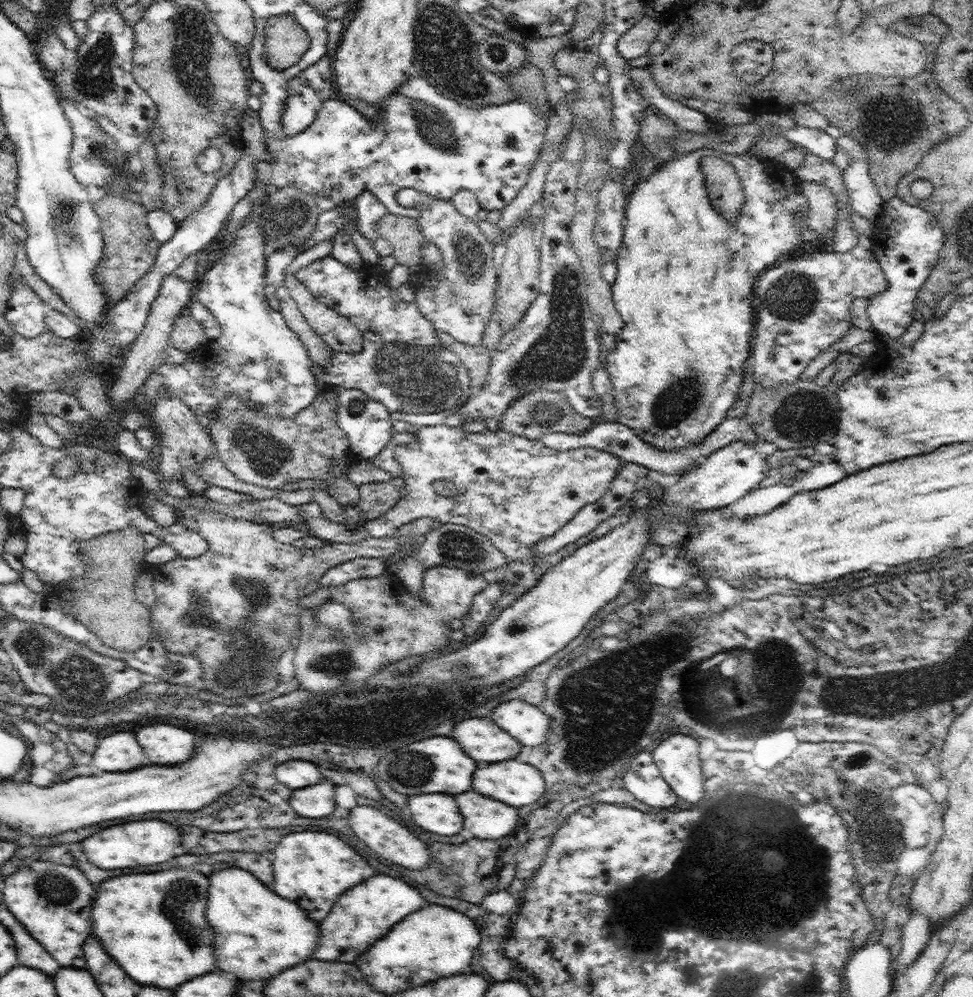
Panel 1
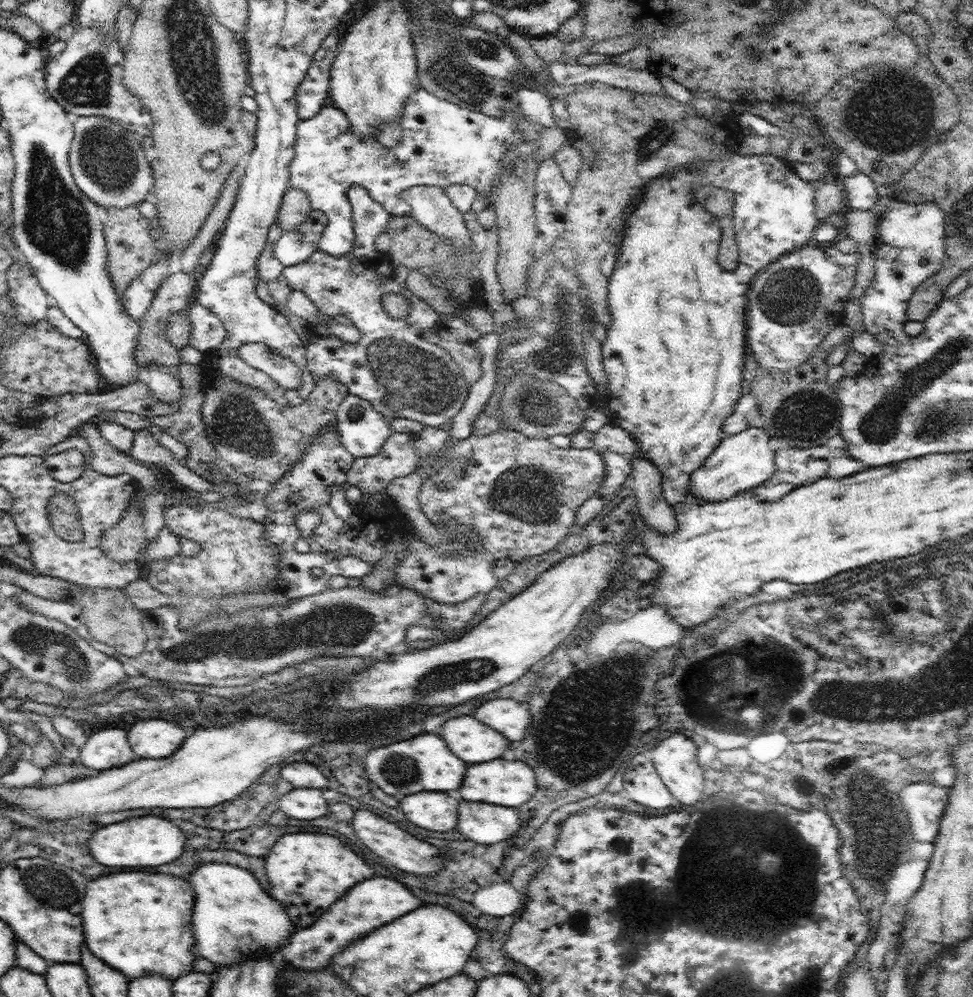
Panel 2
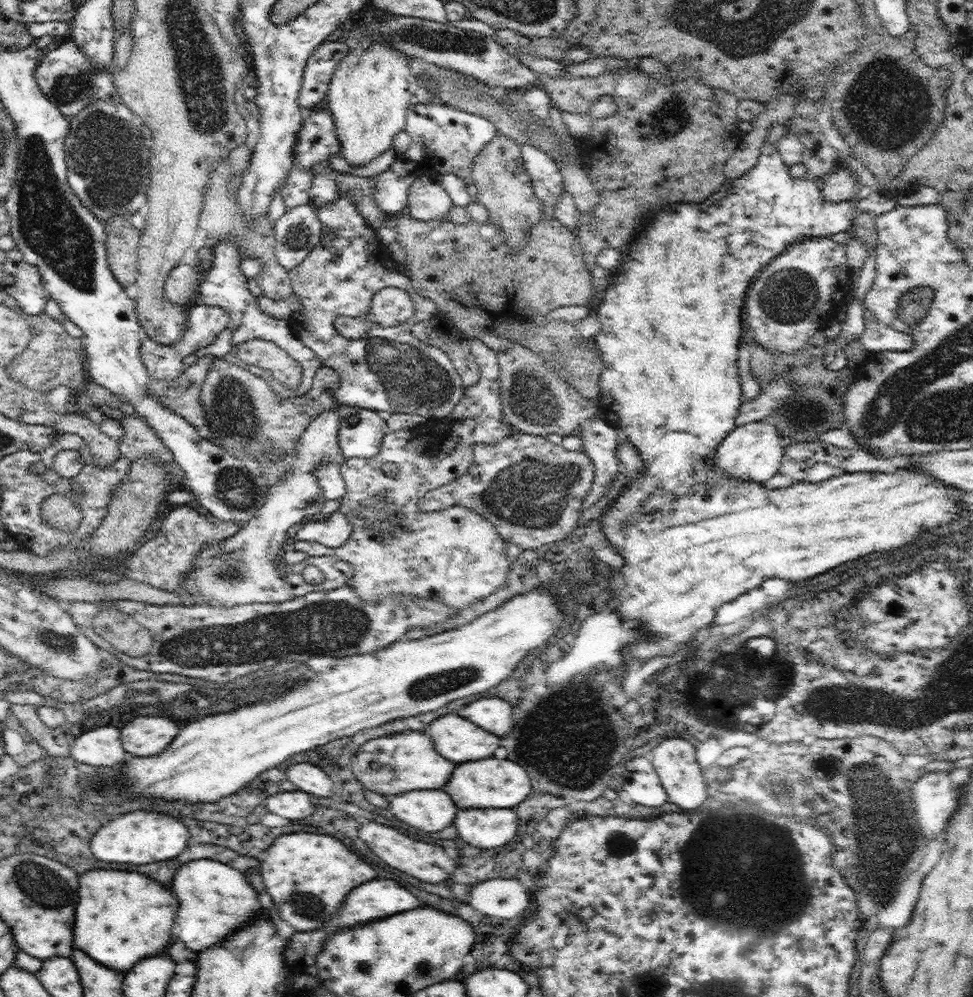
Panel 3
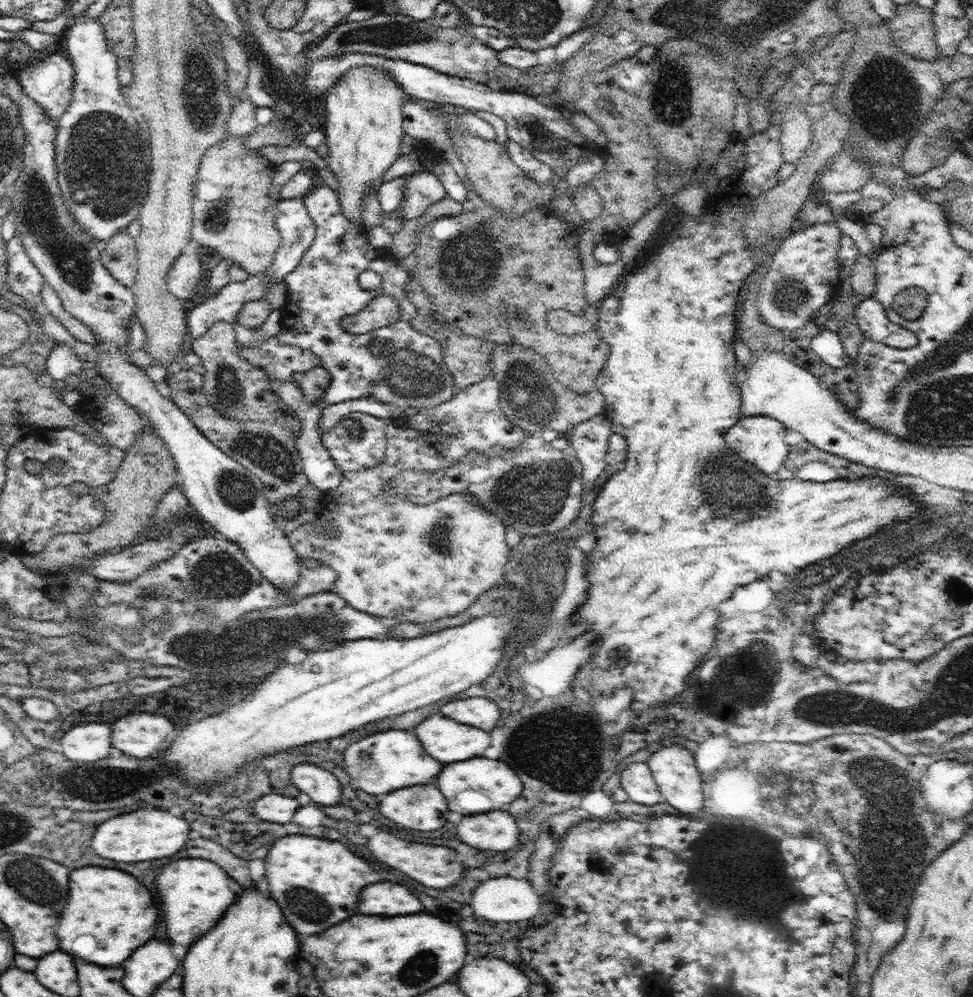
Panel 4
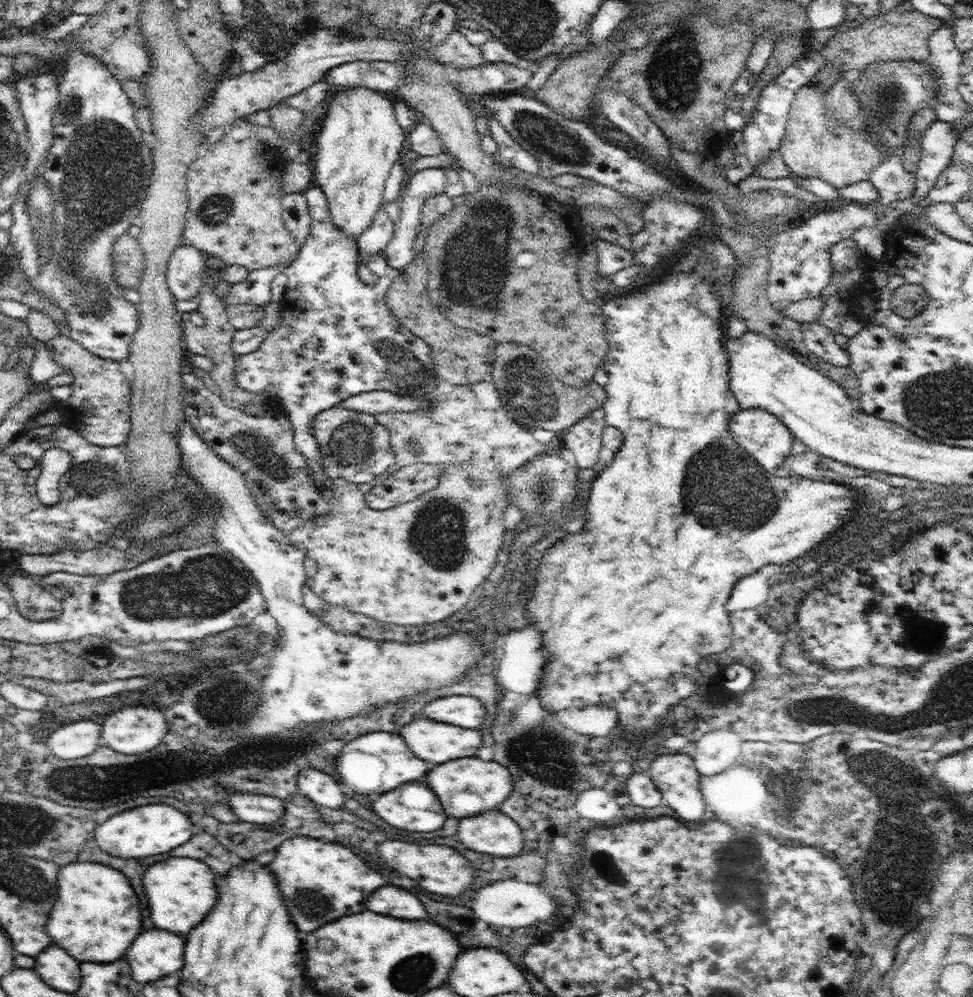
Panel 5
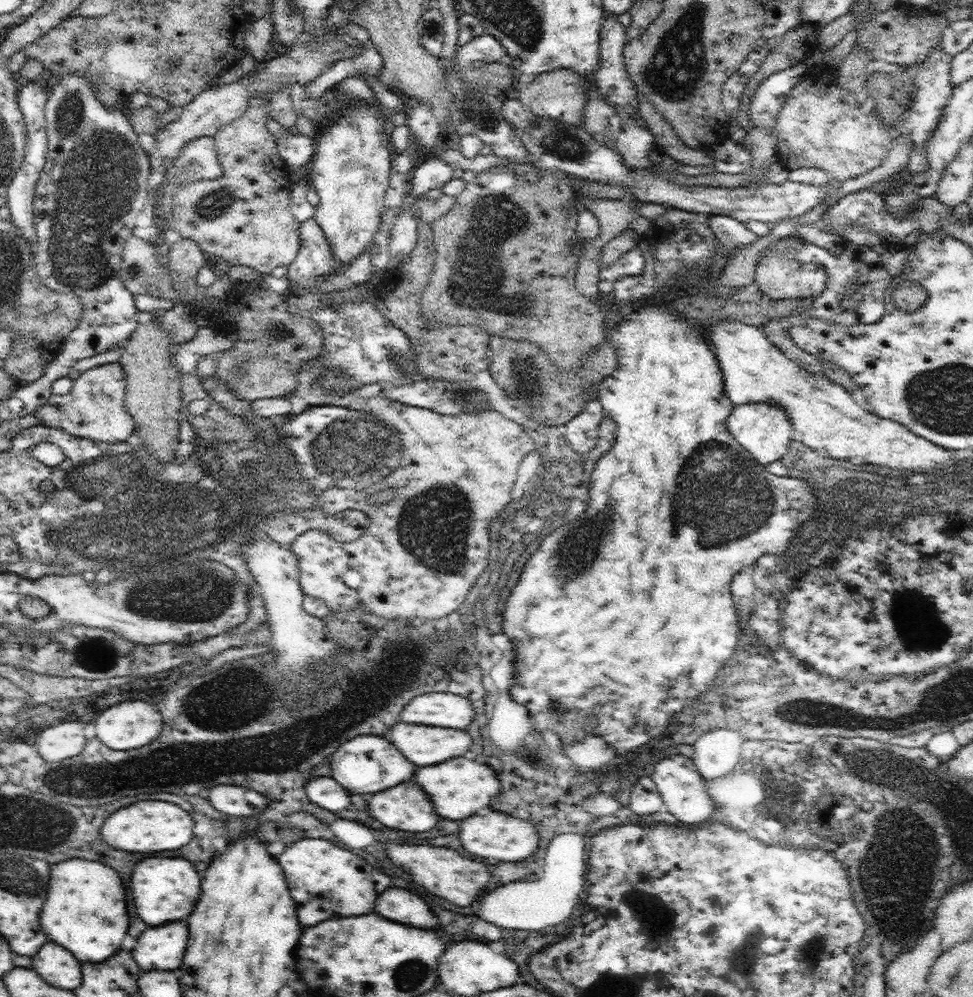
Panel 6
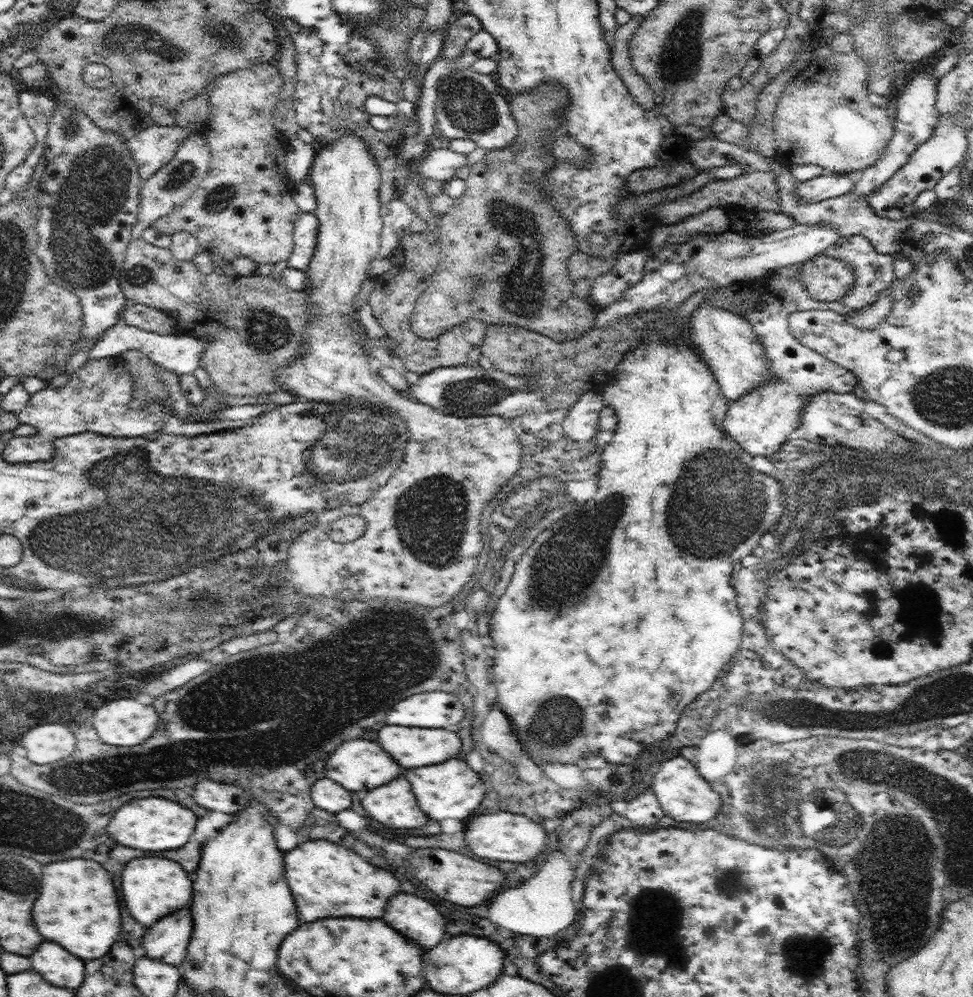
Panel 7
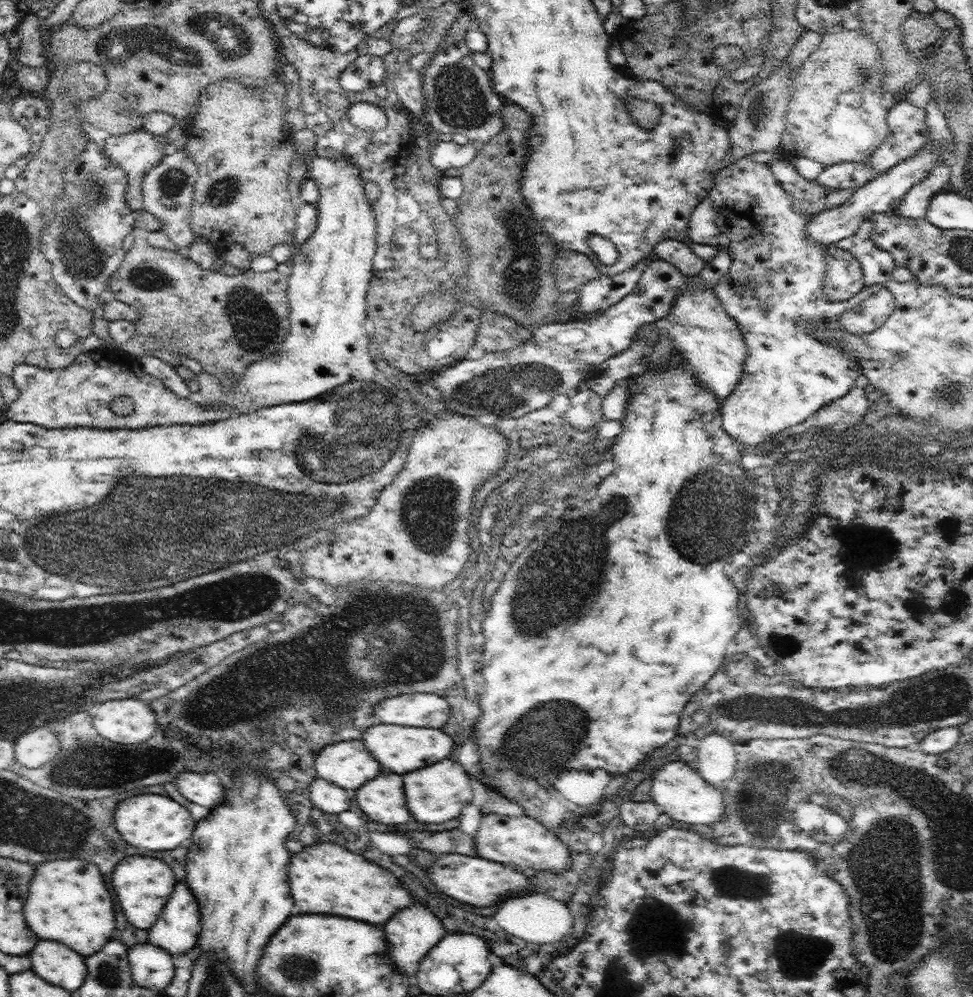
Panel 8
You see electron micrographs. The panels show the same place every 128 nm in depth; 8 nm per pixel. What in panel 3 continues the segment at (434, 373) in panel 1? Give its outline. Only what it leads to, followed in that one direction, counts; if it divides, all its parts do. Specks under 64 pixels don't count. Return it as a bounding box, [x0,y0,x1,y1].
[287,196,466,420]

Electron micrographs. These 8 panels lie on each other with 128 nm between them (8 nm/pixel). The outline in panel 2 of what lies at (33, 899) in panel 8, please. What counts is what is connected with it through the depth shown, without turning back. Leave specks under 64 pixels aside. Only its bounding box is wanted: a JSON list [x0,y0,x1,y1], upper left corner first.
[82,872,196,981]

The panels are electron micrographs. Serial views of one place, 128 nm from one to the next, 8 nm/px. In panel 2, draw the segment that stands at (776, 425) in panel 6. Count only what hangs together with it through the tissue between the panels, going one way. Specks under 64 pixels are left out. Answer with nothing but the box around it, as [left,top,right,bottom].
[690,427,775,501]

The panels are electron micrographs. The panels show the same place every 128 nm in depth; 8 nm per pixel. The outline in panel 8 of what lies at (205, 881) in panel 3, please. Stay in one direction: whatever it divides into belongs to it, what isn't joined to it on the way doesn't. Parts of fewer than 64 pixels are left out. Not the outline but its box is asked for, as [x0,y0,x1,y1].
[114,856,176,930]

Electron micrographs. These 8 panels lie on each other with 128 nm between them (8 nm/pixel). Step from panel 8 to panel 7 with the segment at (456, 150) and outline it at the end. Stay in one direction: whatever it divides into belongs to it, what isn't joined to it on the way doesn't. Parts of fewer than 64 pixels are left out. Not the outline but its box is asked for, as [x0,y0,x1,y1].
[416,147,468,182]

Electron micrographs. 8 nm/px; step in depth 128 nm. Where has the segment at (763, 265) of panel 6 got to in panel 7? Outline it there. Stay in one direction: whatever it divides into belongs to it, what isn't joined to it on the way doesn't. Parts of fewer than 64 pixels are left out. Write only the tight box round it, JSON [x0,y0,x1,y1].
[794,257,856,301]

